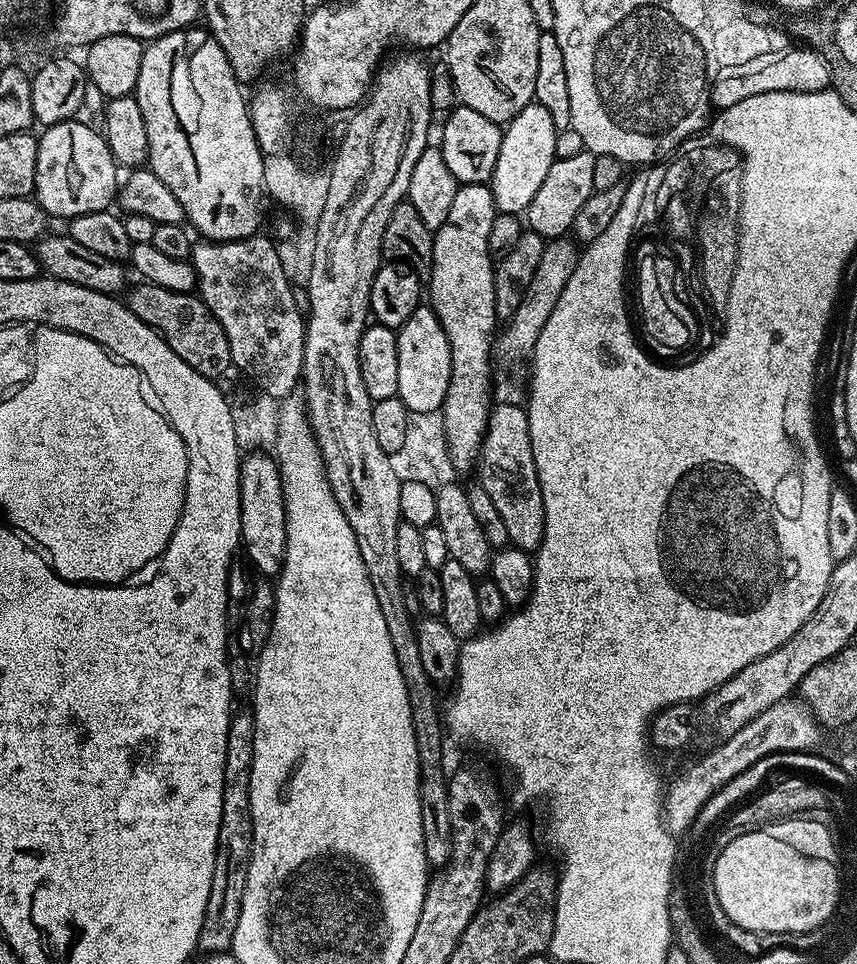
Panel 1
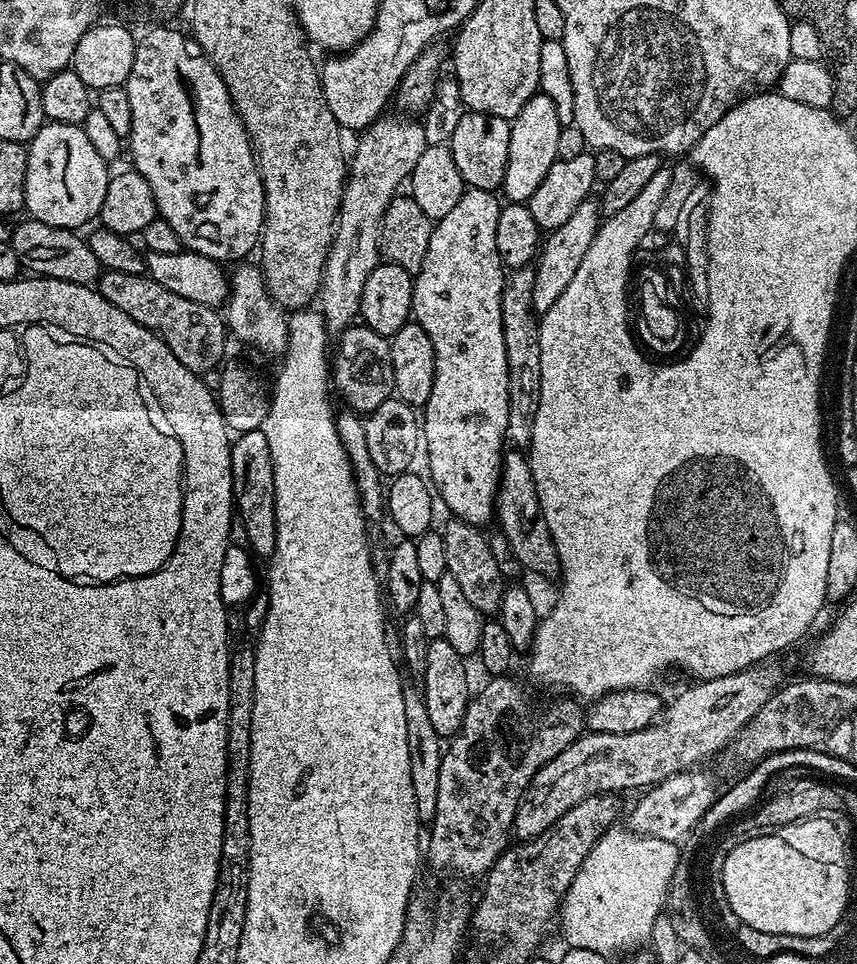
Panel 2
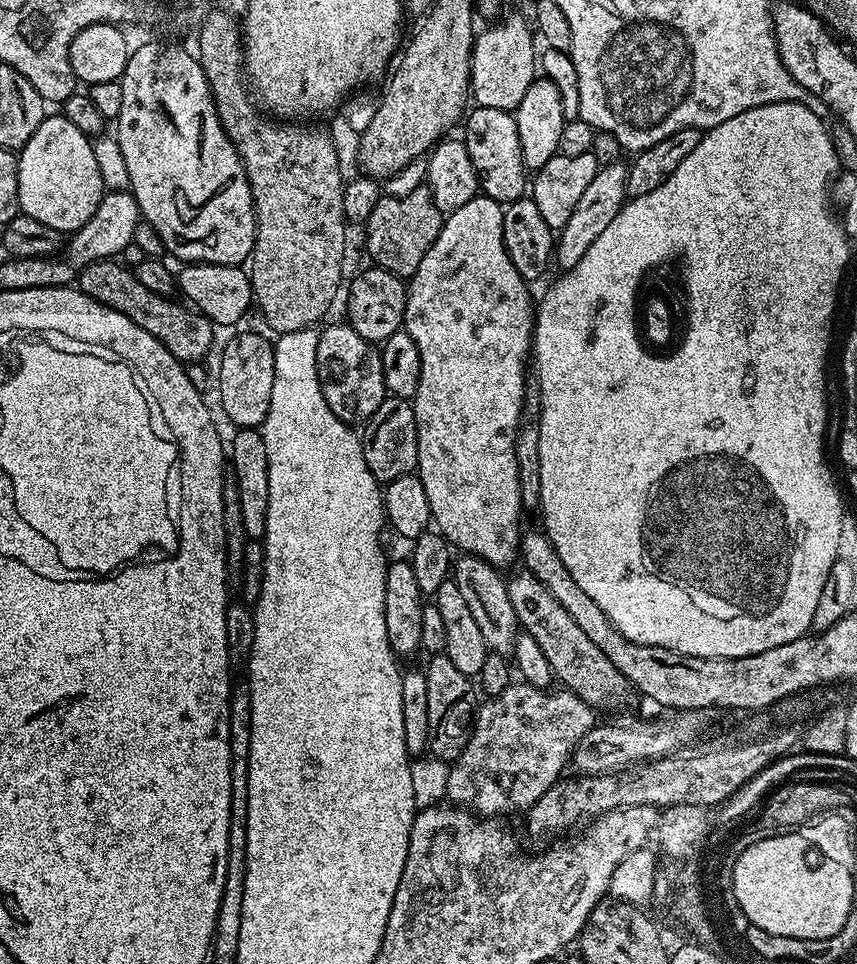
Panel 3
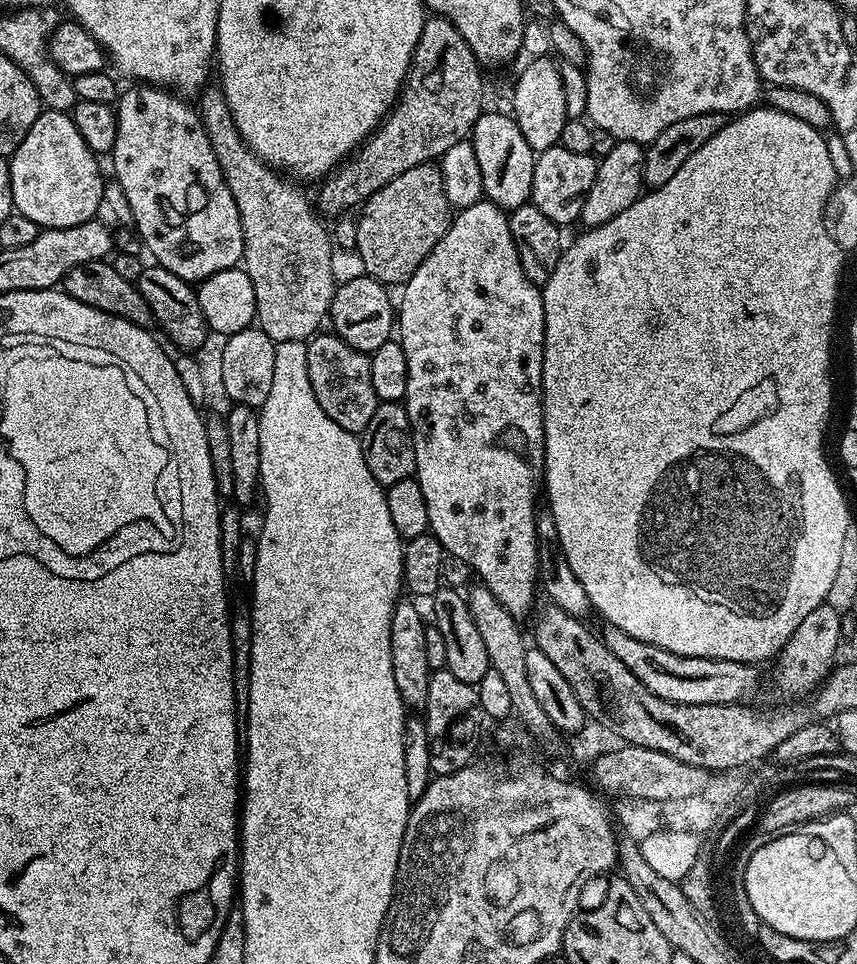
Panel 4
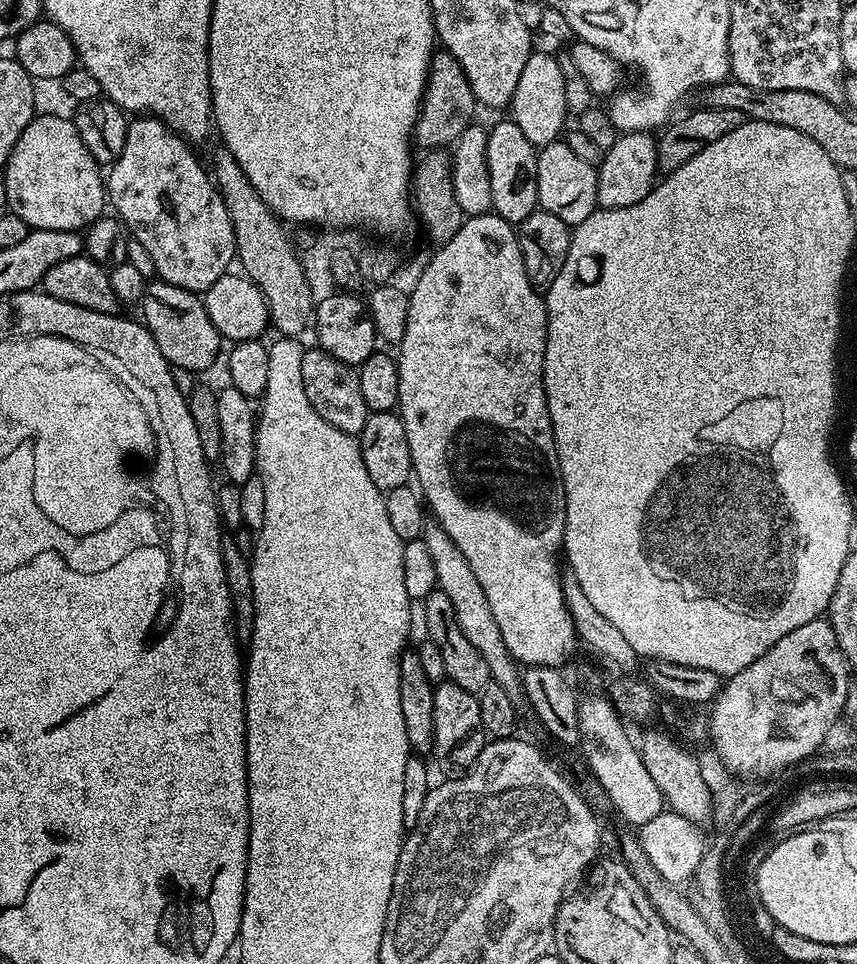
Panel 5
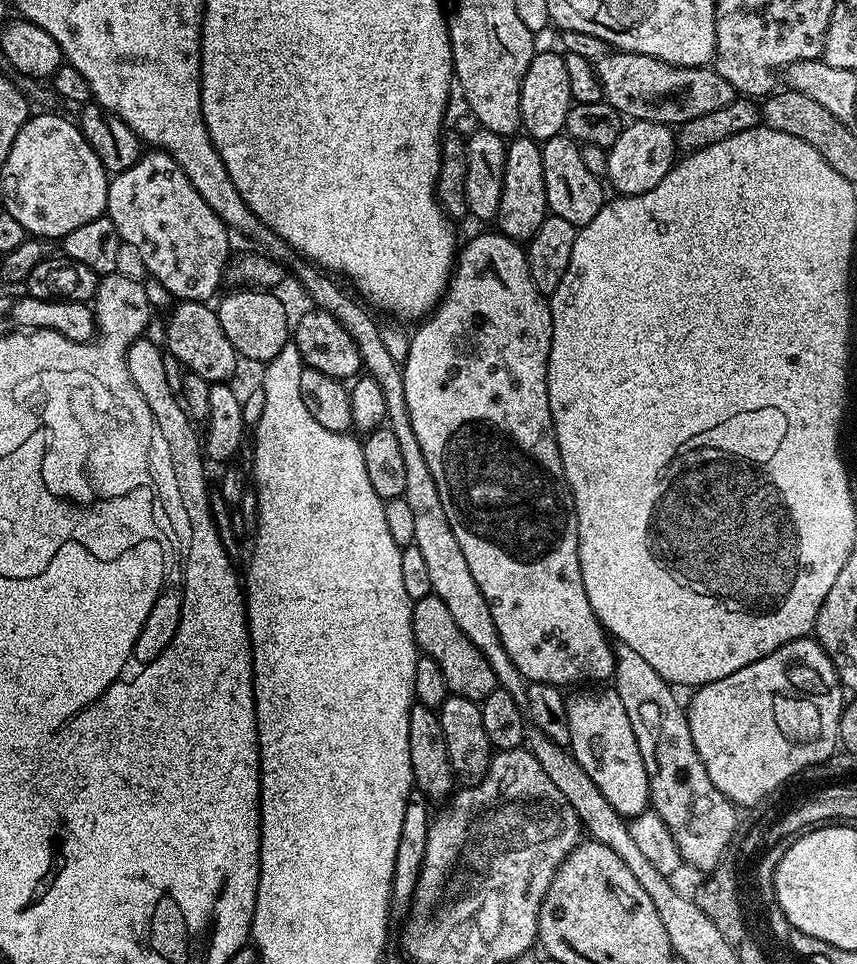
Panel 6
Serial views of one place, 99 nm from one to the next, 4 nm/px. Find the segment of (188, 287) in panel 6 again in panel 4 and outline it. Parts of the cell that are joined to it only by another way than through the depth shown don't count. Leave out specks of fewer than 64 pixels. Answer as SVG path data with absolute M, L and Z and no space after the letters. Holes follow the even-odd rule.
M145 82L128 87L132 88L125 92L123 89L115 105L118 138L114 138L110 159L116 184L128 203L134 231L146 252L156 259L153 261L159 267L189 282L199 282L218 270L237 267L244 259L242 218L238 218L234 194L230 194L230 186L226 186L218 158L214 158L199 111L193 105L191 108L187 99L167 88Z

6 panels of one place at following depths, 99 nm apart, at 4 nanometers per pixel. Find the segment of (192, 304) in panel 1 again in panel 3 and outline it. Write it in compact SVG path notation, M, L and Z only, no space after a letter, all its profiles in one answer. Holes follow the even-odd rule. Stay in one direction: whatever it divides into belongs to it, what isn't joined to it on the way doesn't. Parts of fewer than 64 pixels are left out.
M113 258L86 265L78 273L80 292L94 298L94 302L102 302L102 306L110 306L110 310L118 310L118 314L126 314L126 318L142 326L146 334L154 334L154 338L158 338L158 342L162 342L162 346L166 346L166 350L170 350L181 364L192 366L195 360L202 359L212 348L212 321L195 308L185 306L179 299L176 301L172 296L154 294L154 290L138 282L135 271L127 263L120 262Z

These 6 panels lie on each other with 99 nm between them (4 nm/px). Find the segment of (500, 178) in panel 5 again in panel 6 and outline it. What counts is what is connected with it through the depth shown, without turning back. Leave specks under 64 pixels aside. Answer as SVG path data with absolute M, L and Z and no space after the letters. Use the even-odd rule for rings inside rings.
M527 134L507 141L506 164L502 178L502 202L498 206L495 227L517 242L527 242L550 214L546 202L546 182L542 174L541 145Z

